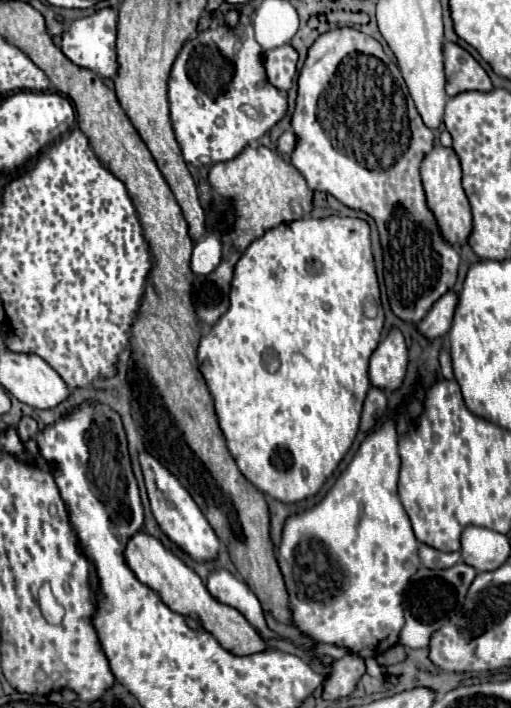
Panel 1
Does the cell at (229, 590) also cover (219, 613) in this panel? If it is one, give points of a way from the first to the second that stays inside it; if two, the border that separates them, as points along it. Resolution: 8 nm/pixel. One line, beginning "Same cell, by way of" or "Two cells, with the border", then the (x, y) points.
Two cells, with the border (206, 583), (209, 594), (215, 600), (227, 604), (227, 606), (232, 606), (235, 610), (239, 610), (251, 623), (251, 626), (254, 626), (263, 637)

